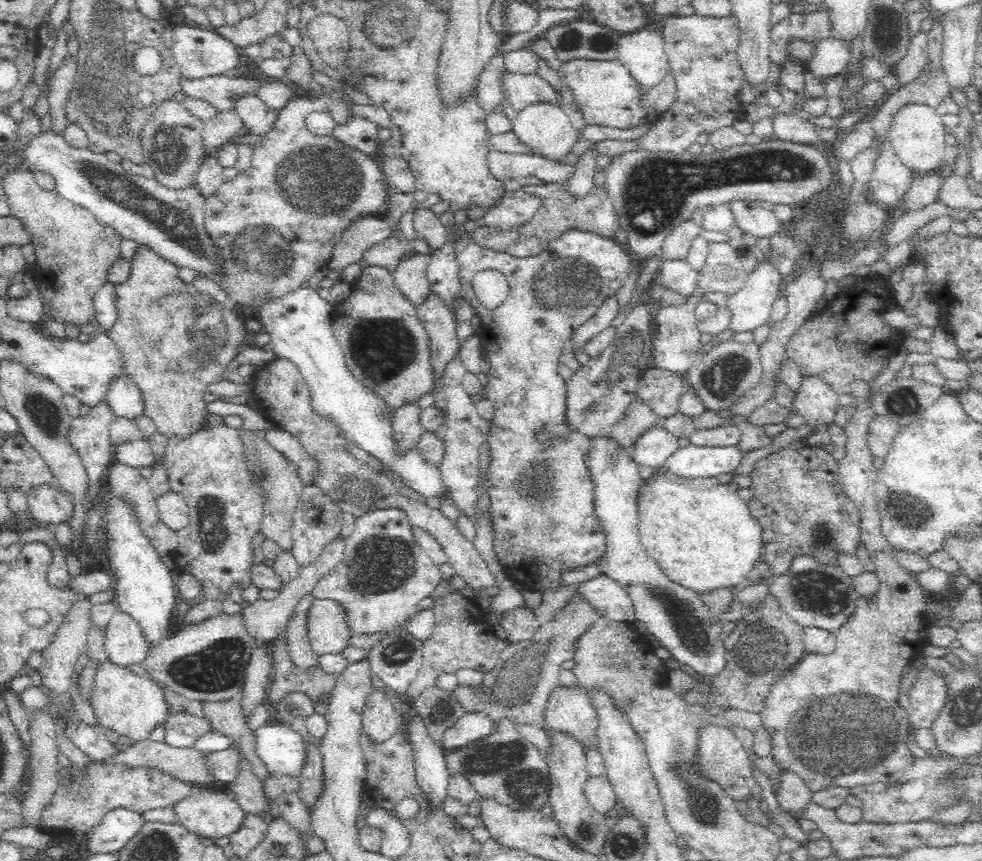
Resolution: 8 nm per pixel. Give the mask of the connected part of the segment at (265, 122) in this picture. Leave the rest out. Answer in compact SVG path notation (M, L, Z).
M241 97L235 112L243 121L244 133L254 138L265 138L280 117L279 110L266 105L258 97Z

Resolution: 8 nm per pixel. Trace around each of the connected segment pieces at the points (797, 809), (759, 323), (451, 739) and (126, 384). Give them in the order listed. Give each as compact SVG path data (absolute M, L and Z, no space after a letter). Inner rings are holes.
M785 769L782 786L775 795L780 808L796 820L813 801L812 791L806 786L806 783L797 774Z
M768 257L755 266L748 278L740 290L728 296L725 305L729 314L727 330L733 334L753 332L766 325L770 307L776 297L782 294L780 284L785 279L772 267Z
M467 712L454 726L447 728L441 738L446 752L464 747L470 742L488 736L494 730L492 718L482 712Z
M127 375L120 376L118 380L112 382L111 387L108 388L105 403L116 418L134 421L134 418L144 414L142 391Z

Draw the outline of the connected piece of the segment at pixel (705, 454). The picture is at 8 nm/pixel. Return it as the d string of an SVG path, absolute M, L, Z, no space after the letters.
M694 446L679 447L661 468L683 477L716 477L732 472L740 466L744 451L737 446Z

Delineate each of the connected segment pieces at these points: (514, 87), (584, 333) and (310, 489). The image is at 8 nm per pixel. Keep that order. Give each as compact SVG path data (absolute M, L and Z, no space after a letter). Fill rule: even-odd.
M507 73L501 81L502 94L508 97L516 112L535 103L562 106L561 92L538 74L514 75Z
M615 294L605 298L591 318L581 324L571 335L568 346L572 350L582 350L588 340L611 326L612 320L616 318L618 312L620 312L620 306Z
M314 484L303 488L300 502L293 515L293 546L291 548L291 552L302 568L312 564L332 540L339 538L342 519L343 510L334 499L323 495L322 490Z

